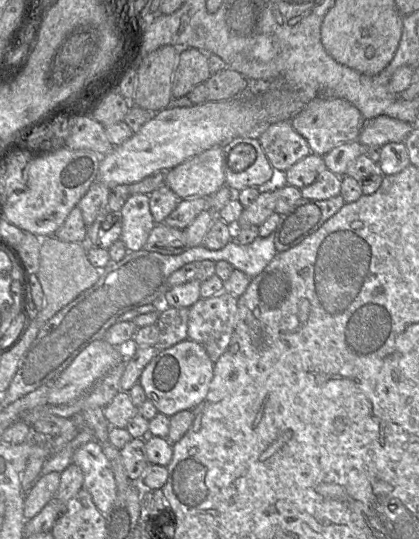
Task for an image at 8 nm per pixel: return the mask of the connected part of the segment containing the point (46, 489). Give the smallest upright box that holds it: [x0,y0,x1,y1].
[24,472,60,517]

